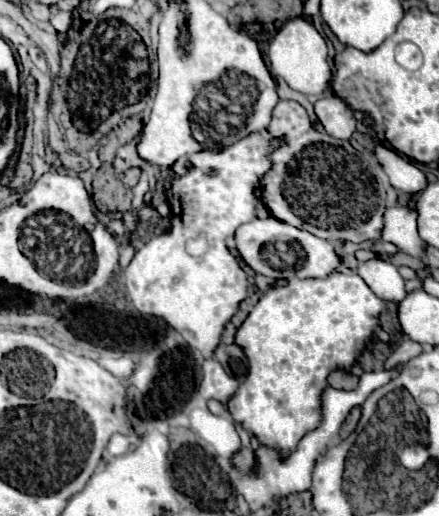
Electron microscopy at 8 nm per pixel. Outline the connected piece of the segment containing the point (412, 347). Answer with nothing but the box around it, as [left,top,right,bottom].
[384,335,422,369]

